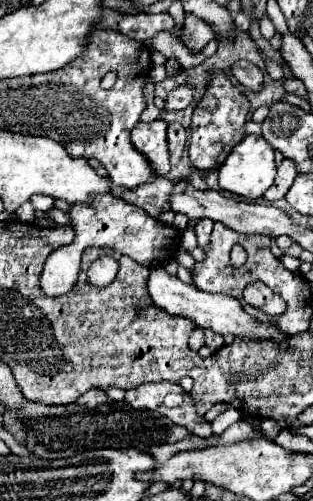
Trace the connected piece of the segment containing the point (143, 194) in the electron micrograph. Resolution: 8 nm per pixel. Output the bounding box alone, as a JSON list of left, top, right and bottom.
[120,177,172,217]

